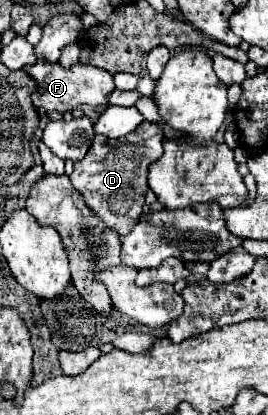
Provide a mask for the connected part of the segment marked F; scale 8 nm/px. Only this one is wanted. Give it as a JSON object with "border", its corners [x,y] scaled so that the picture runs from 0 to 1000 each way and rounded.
{"border":[[[138,145],[131,154],[93,159],[86,169],[138,198],[138,217],[116,227],[123,255],[160,260],[160,265],[213,265],[228,275],[287,260],[295,251],[332,251],[332,255],[399,251],[392,236],[429,212],[422,183],[399,169],[377,169],[332,154],[272,154],[265,164],[243,164],[220,149]]]}

